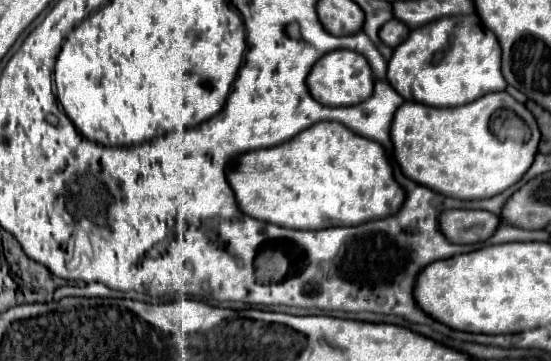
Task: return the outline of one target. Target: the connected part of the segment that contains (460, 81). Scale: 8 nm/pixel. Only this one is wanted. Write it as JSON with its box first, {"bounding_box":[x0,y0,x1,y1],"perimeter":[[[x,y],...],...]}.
{"bounding_box":[386,16,506,106],"perimeter":[[[478,16],[456,18],[454,34],[442,50],[428,50],[428,24],[412,30],[394,50],[386,78],[404,100],[416,100],[428,106],[460,106],[484,96],[486,92],[506,88],[506,80],[500,72],[498,40]]]}

